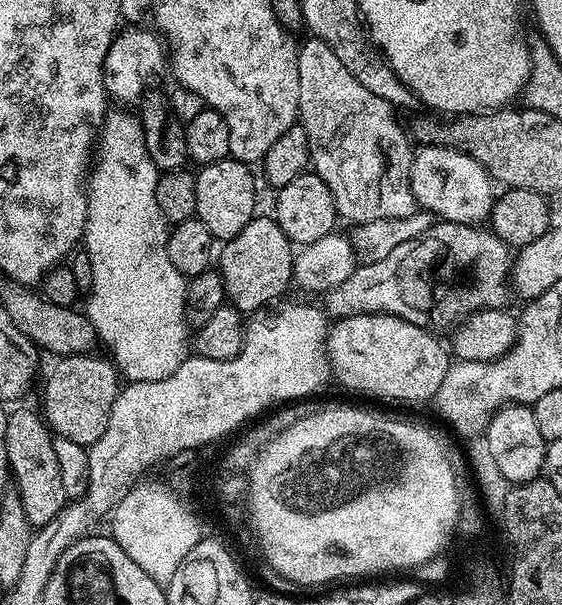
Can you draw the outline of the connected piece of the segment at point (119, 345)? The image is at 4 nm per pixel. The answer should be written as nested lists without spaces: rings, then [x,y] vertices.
[[[114,109],[107,114],[102,120],[100,130],[96,135],[96,158],[92,163],[92,170],[88,175],[88,186],[86,188],[86,234],[84,236],[84,253],[88,257],[88,261],[92,265],[92,285],[88,292],[86,307],[84,306],[84,314],[90,323],[94,326],[94,331],[98,334],[99,340],[104,344],[110,343],[110,347],[114,350],[112,354],[112,362],[118,368],[121,378],[126,383],[140,383],[142,381],[160,381],[164,377],[168,377],[172,373],[176,373],[176,369],[188,357],[188,324],[186,322],[186,314],[184,313],[184,305],[186,304],[186,285],[187,276],[180,273],[180,269],[176,269],[176,265],[172,265],[172,261],[168,258],[168,249],[166,248],[166,237],[168,234],[168,224],[166,218],[160,213],[160,205],[156,205],[156,181],[160,174],[156,165],[152,165],[152,157],[148,157],[148,149],[144,145],[144,133],[142,132],[142,121],[135,114],[129,115],[129,110]]]

